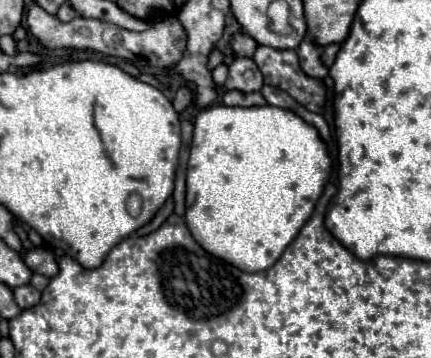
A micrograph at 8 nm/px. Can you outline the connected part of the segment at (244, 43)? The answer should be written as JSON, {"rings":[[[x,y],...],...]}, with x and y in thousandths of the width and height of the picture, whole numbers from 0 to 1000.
{"rings":[[[543,92],[534,103],[534,131],[543,137],[543,148],[552,159],[585,159],[589,137],[599,131],[599,120],[575,92]]]}

